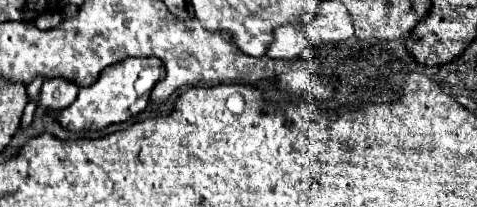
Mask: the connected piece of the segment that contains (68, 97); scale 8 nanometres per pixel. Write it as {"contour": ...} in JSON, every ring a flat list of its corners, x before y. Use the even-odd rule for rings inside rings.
{"contour":[[55,77,55,81,43,83,39,105,45,109,63,109,75,101,77,91,79,85,75,85,75,81,59,81,59,77]]}

